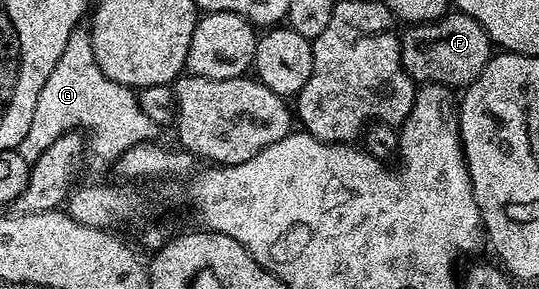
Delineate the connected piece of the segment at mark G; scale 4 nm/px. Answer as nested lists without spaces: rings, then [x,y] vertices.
[[[75,29],[72,37],[68,37],[68,45],[64,45],[56,69],[48,73],[48,81],[44,81],[44,89],[40,89],[40,97],[36,97],[32,125],[28,125],[28,133],[24,133],[24,141],[20,141],[16,149],[26,163],[35,163],[52,141],[75,129],[81,129],[88,136],[91,152],[110,161],[118,160],[125,151],[132,149],[132,145],[151,142],[156,132],[156,125],[148,113],[140,109],[137,94],[104,77],[100,65],[96,65],[90,33],[86,29]]]

